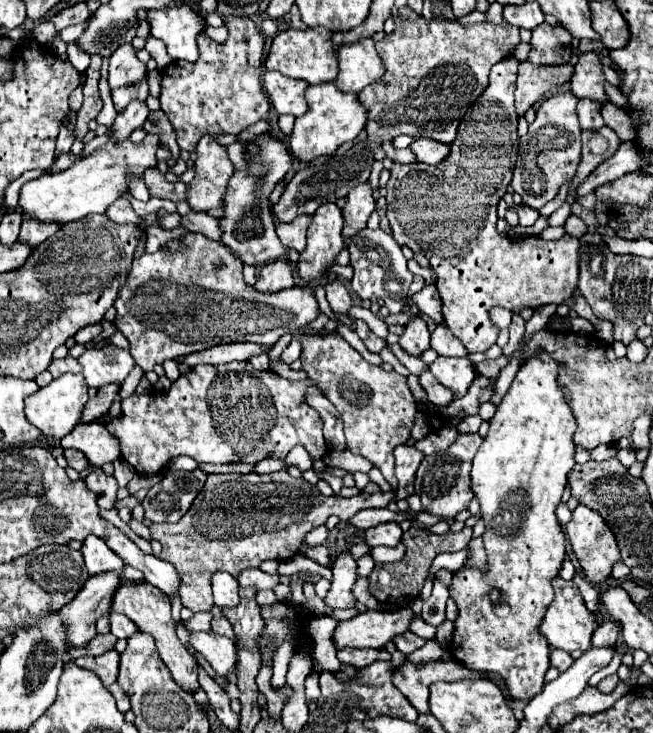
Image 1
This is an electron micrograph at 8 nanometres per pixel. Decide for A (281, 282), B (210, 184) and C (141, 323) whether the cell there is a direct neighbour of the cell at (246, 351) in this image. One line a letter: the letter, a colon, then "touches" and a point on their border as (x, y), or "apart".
A: apart
B: apart
C: touches (222, 344)

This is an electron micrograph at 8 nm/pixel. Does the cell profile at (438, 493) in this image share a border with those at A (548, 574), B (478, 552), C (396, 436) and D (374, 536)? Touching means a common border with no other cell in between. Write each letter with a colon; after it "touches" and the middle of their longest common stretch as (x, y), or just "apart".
A: touches (470, 469)
B: apart
C: apart
D: apart

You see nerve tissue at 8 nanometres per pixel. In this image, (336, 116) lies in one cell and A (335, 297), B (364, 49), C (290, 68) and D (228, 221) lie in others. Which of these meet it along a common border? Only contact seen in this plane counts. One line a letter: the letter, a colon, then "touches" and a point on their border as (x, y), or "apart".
A: apart
B: touches (344, 91)
C: touches (321, 82)
D: touches (289, 149)

